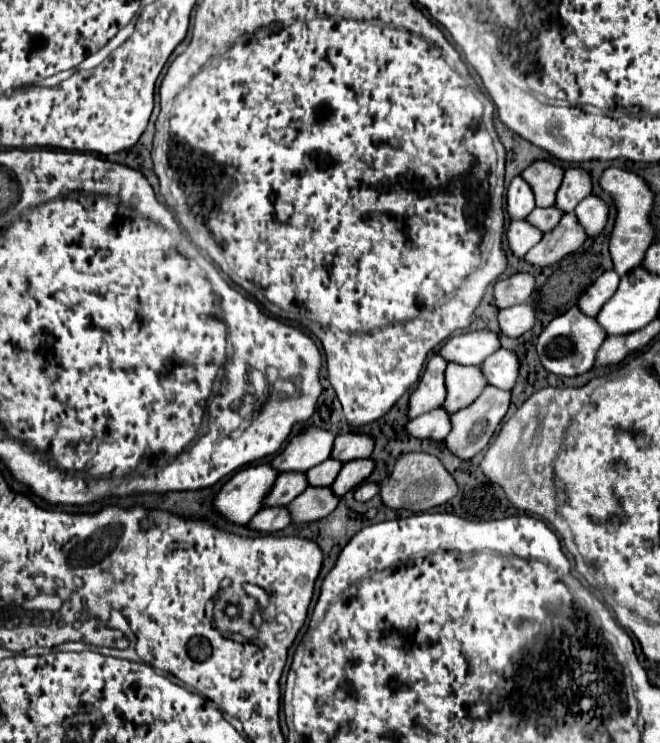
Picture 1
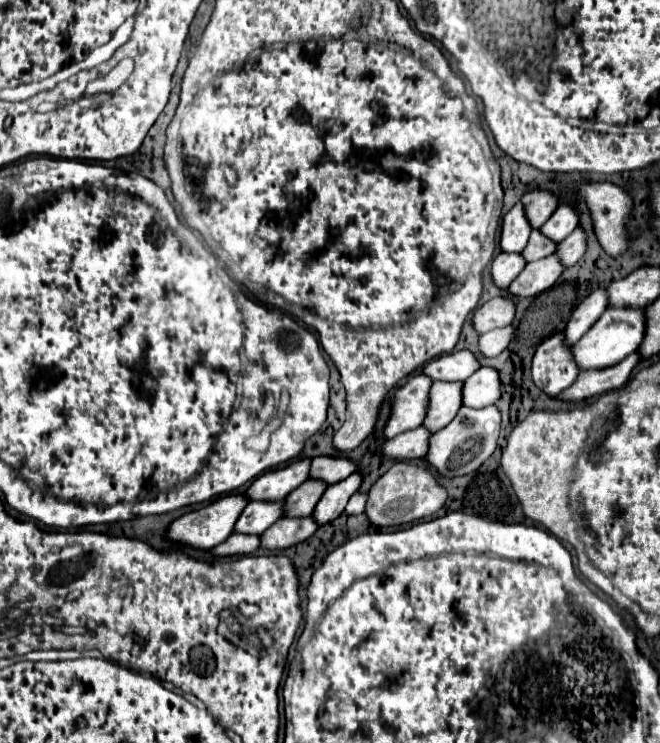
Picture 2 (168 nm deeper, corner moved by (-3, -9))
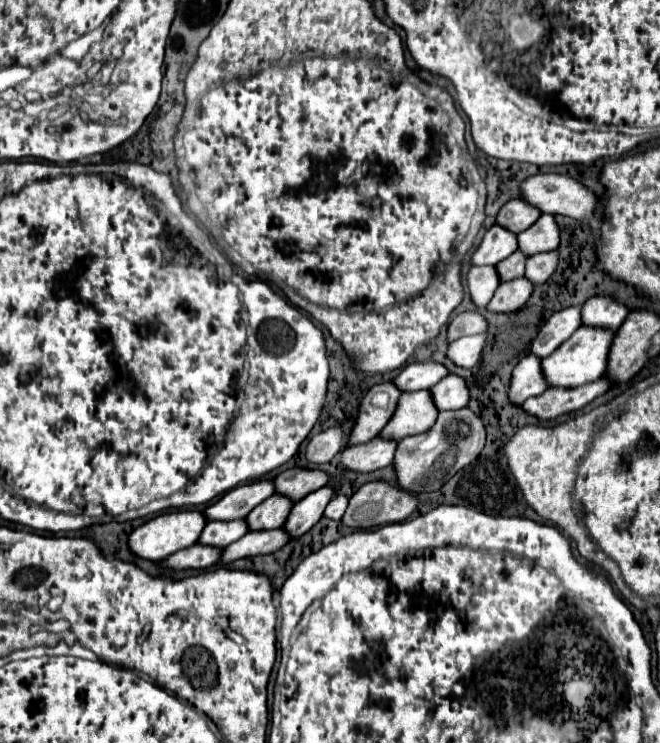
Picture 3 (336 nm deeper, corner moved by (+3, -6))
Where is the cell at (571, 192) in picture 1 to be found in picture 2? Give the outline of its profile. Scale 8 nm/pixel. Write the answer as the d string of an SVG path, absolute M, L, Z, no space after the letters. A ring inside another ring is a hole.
M560 205L560 207L552 213L552 217L542 225L540 233L542 233L544 237L548 237L550 241L560 243L560 241L564 241L576 227L578 227L578 215L576 215L576 211L574 211L572 207L568 207L568 205Z

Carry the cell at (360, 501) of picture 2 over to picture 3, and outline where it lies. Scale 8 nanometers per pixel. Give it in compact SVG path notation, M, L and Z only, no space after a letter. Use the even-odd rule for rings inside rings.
M338 494L338 496L334 496L334 498L330 500L330 504L328 504L328 508L326 508L326 512L324 512L324 514L326 514L326 518L340 520L340 518L344 516L346 508L348 508L348 496Z

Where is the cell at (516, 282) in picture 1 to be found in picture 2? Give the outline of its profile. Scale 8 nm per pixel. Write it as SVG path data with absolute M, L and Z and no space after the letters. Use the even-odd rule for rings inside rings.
M496 297L486 301L482 307L474 311L472 325L482 335L498 327L510 325L514 319L514 303L508 297Z

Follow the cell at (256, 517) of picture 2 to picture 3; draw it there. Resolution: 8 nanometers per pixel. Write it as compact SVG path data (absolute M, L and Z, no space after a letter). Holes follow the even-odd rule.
M244 518L230 520L230 522L208 522L206 530L202 532L200 544L224 548L224 546L236 542L238 538L242 538L248 530L250 528L248 528L248 522Z

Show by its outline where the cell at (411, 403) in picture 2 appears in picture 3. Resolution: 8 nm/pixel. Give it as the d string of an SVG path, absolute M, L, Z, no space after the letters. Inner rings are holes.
M394 382L372 386L360 402L358 420L350 434L348 446L364 444L376 438L382 432L382 428L390 422L390 418L394 416L400 396L402 396L402 390Z

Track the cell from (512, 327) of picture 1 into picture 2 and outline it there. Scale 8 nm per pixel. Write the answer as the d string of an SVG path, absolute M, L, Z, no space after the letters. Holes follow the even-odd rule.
M508 325L508 327L502 327L502 329L496 329L496 331L488 331L484 335L480 335L478 339L478 349L484 357L496 357L500 355L508 345L510 341L514 339L514 327Z

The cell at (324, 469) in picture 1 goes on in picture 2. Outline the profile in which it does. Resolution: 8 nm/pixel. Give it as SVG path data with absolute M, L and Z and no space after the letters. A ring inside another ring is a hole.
M304 481L284 499L284 517L310 517L324 491L326 485L322 481Z

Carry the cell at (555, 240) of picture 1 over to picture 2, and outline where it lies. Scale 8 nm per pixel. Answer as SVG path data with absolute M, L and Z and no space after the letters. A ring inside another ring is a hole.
M548 255L540 261L528 263L522 273L510 283L508 291L512 297L534 297L546 289L550 289L556 279L562 275L564 267L556 259L556 255Z

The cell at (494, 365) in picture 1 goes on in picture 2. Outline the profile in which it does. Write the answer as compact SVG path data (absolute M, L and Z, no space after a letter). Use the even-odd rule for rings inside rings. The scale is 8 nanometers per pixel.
M480 367L462 387L462 405L480 409L500 399L500 377L492 367Z

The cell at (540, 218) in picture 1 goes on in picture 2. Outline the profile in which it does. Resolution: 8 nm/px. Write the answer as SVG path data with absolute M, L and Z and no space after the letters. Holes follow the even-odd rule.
M534 229L532 235L530 235L530 241L528 241L528 245L526 245L526 249L522 251L522 257L526 259L526 263L530 263L530 261L538 261L538 259L544 259L544 257L552 255L554 249L556 249L556 243L552 243L552 241L546 239L546 237L542 237L542 235Z

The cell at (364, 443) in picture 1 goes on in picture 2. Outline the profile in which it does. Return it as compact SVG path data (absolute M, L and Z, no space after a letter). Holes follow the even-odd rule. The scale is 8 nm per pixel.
M314 457L310 463L310 479L326 481L326 485L344 481L354 471L356 471L354 461L342 457Z

